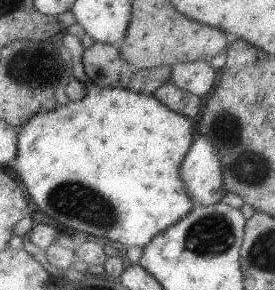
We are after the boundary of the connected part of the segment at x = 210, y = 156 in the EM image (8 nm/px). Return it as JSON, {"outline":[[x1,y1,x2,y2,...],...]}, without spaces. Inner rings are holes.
{"outline":[[198,135,185,164,181,166,181,178,197,205,211,206,225,198,225,170,219,150,209,136]]}

